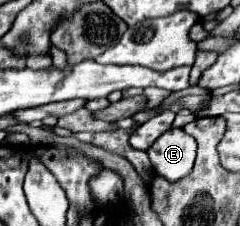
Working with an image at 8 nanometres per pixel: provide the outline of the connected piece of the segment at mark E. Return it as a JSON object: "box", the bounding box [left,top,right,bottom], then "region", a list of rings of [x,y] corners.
{"box":[148,128,196,182],"region":[[[174,128],[162,134],[148,150],[152,168],[156,176],[166,178],[168,182],[178,182],[190,174],[196,158],[196,142],[184,130]]]}

